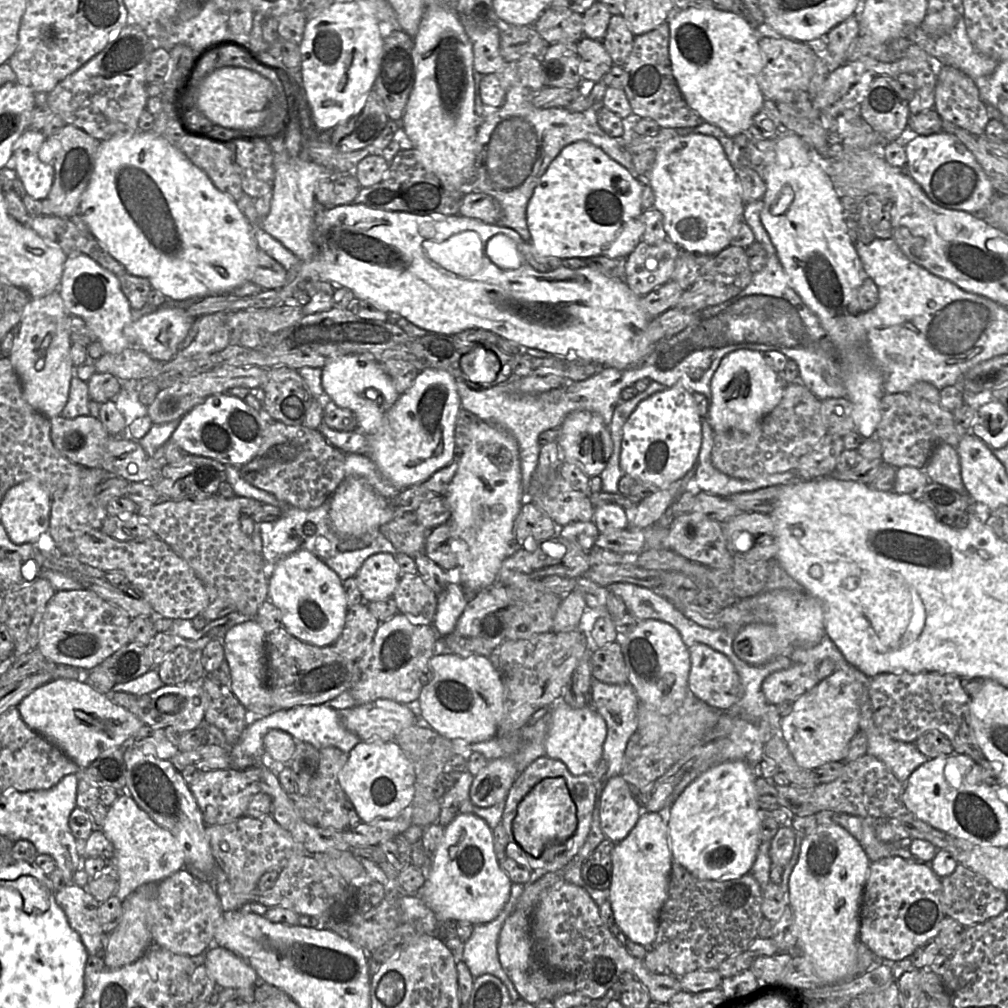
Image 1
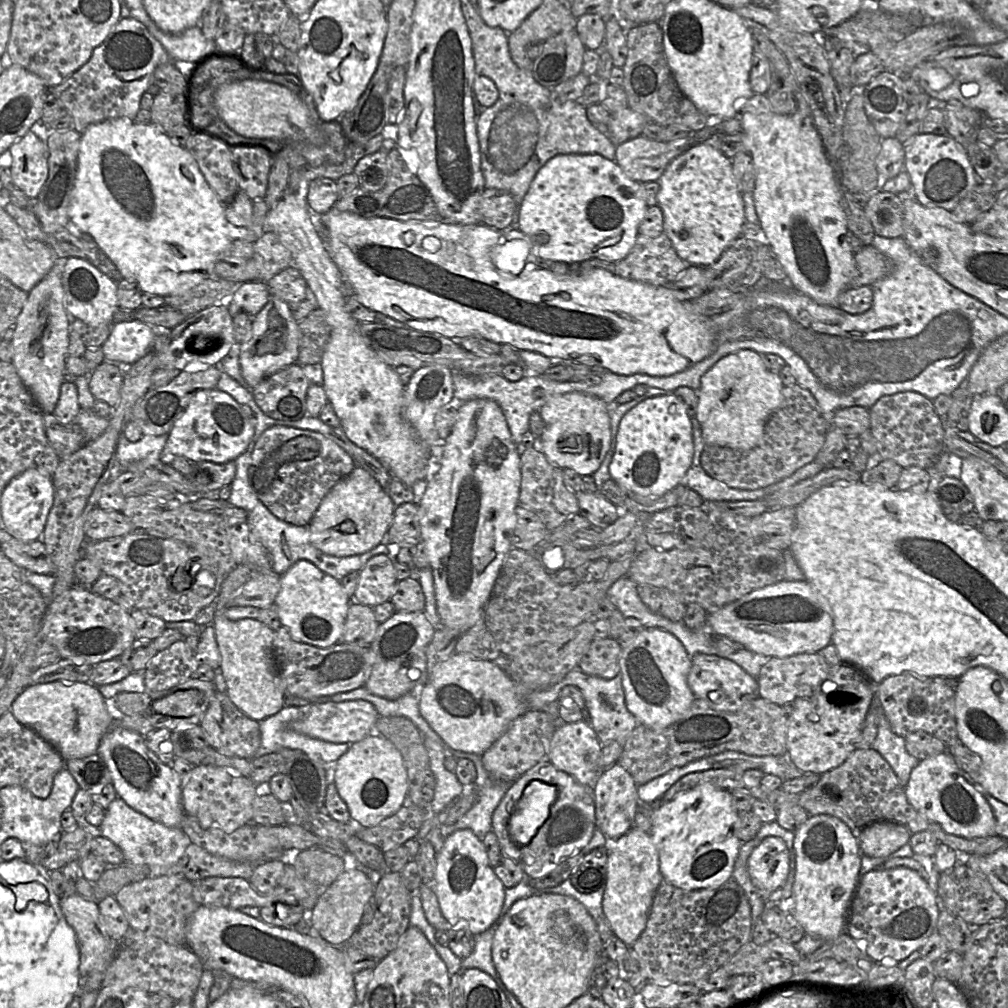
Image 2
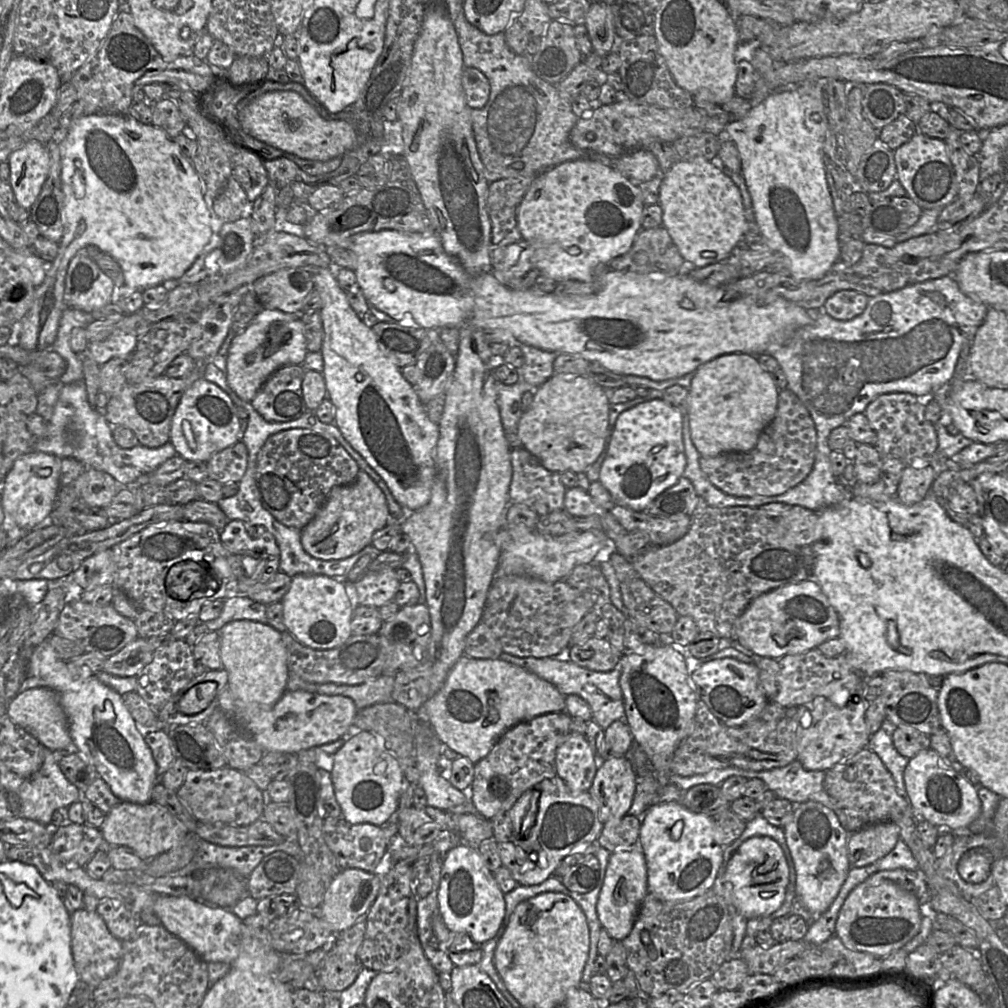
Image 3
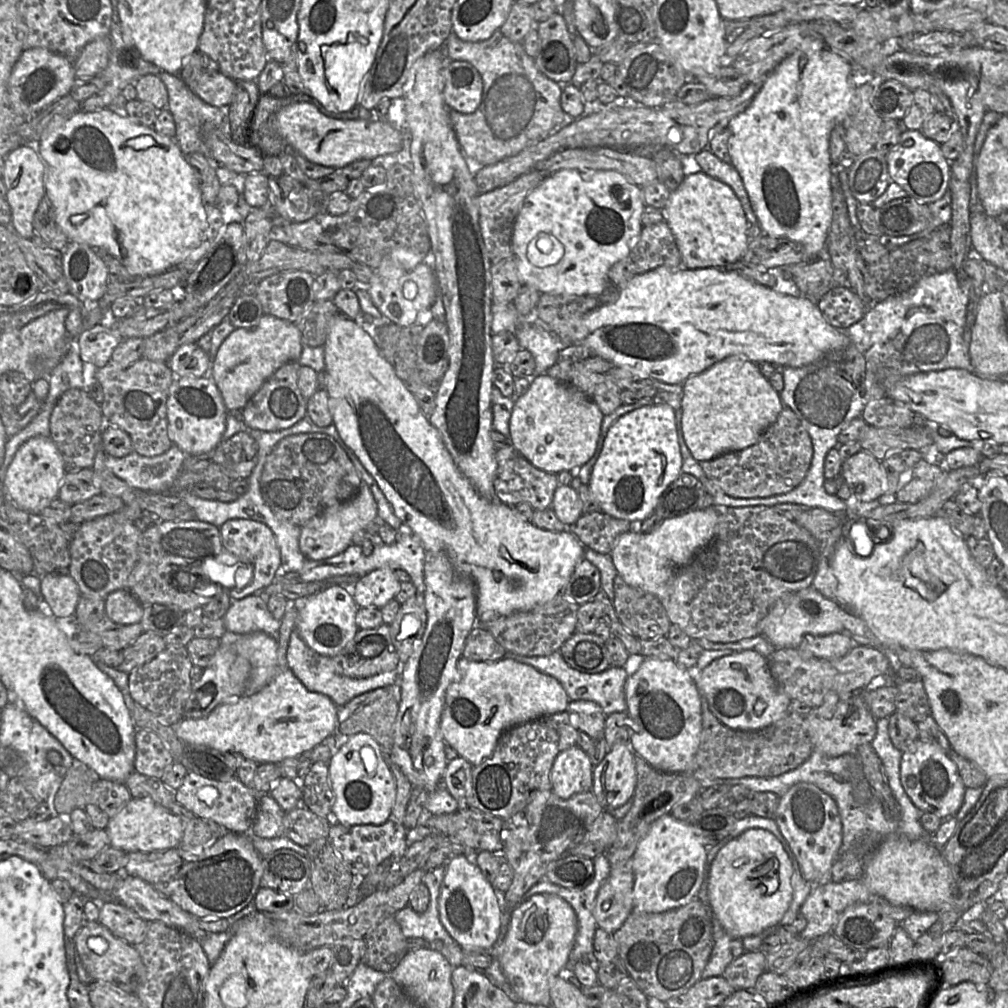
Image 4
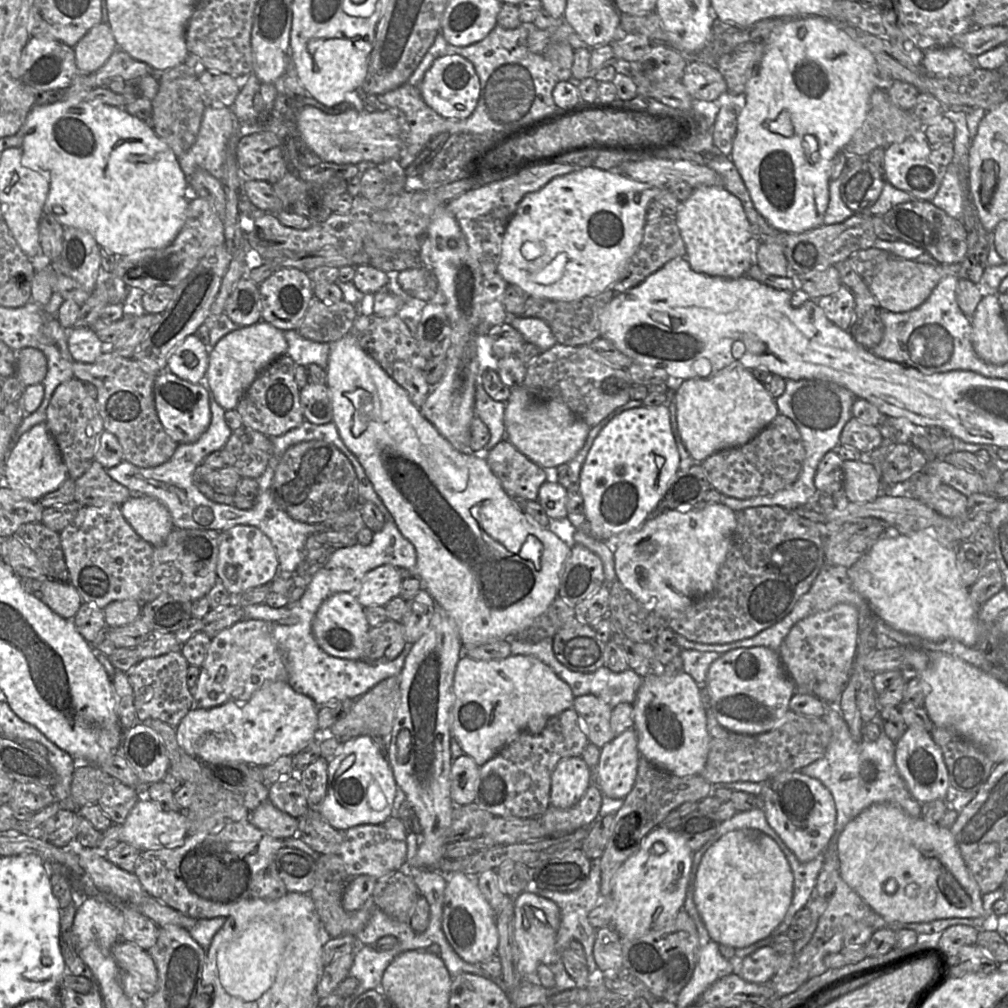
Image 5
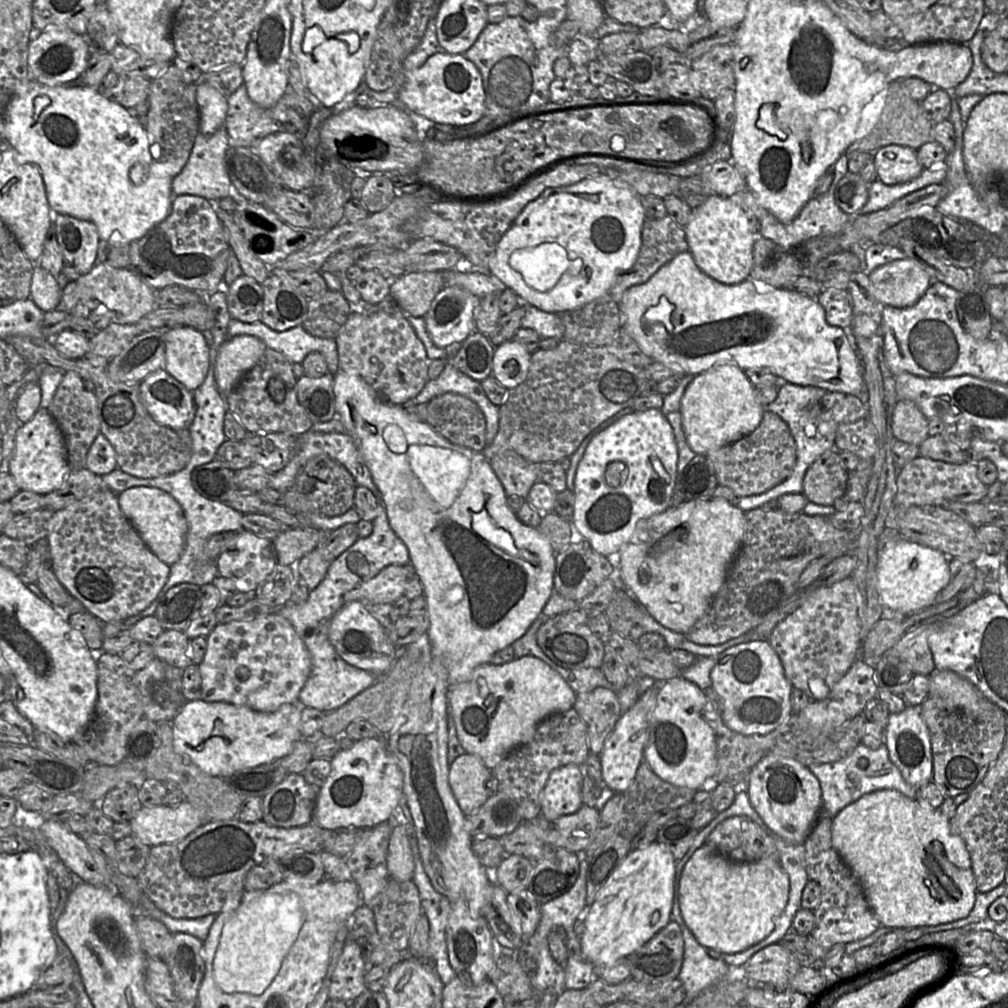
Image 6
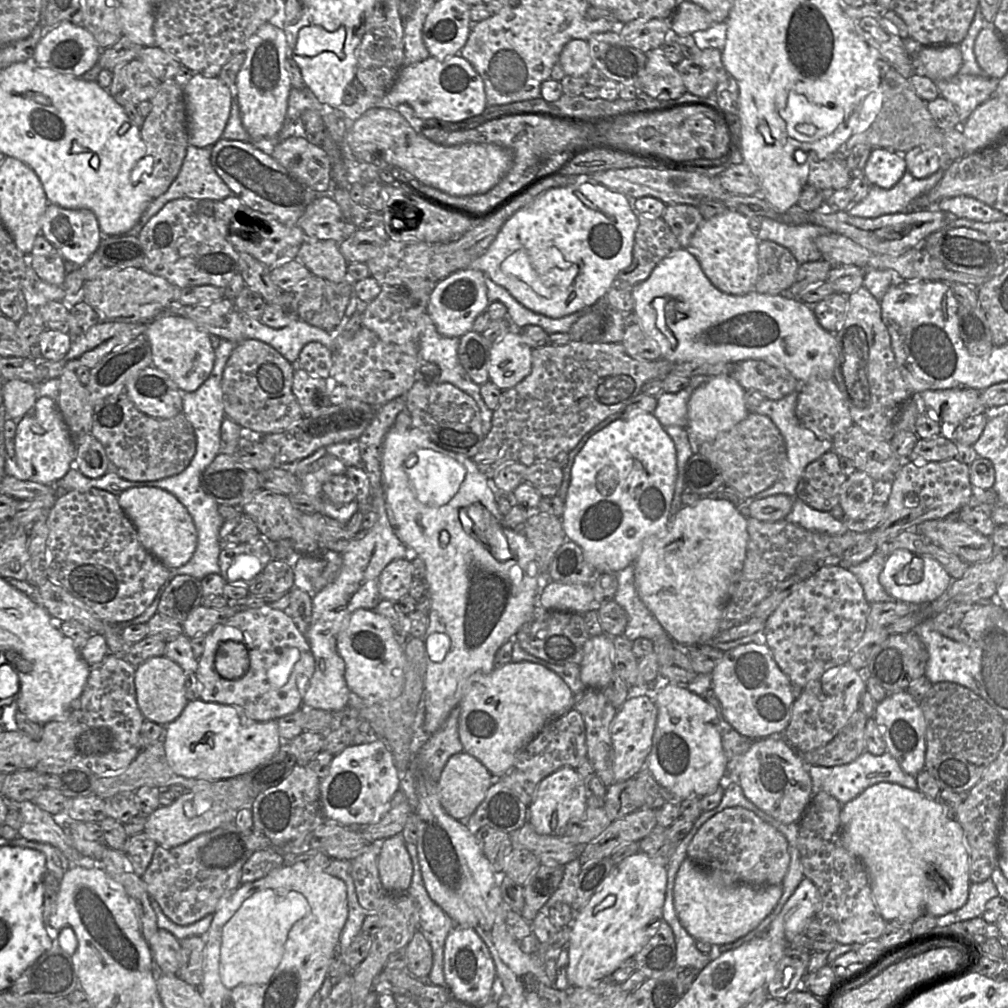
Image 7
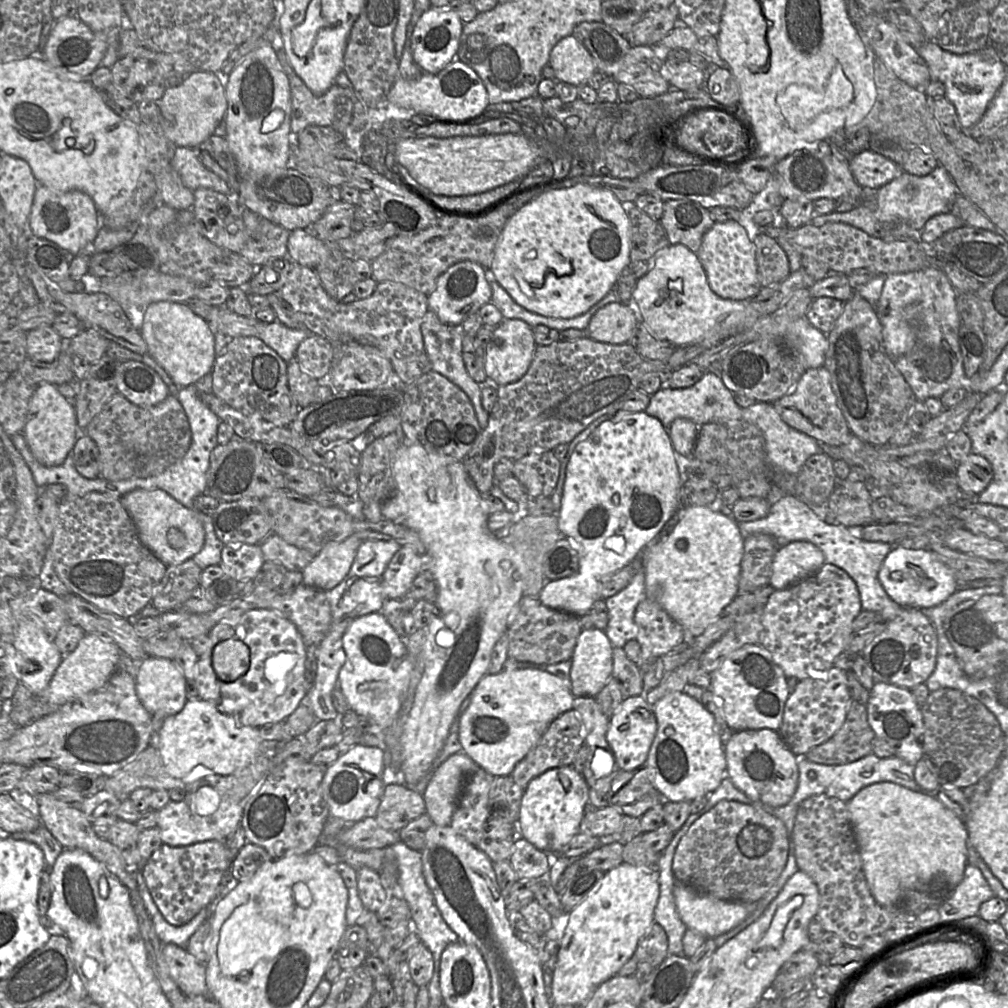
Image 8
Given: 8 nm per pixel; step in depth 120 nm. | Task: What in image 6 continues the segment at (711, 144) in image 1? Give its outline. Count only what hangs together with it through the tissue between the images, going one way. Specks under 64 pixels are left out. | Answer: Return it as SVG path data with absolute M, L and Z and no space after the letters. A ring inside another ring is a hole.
M711 195L704 203L693 209L691 218L684 227L688 251L692 254L698 268L712 279L727 285L734 285L750 279L753 269L753 248L757 236L752 232L750 221L743 209L729 197Z

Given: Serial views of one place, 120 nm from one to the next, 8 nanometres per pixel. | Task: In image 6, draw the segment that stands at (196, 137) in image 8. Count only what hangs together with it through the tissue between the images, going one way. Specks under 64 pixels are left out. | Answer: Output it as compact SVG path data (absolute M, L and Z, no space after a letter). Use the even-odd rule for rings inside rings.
M202 80L197 83L196 101L200 114L199 132L203 135L214 134L226 121L227 97Z

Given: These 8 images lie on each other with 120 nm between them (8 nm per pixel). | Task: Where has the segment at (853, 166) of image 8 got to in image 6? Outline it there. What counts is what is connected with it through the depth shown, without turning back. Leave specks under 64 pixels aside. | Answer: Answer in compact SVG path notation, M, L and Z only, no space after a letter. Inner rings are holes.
M887 145L872 154L877 179L886 185L909 182L924 170L917 159L916 150L899 145Z

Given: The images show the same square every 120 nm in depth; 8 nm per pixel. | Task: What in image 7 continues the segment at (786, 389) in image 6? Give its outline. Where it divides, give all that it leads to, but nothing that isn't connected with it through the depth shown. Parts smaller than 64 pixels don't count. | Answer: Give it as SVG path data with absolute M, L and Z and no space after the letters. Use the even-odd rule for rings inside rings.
M798 390L778 400L765 398L760 405L749 407L749 413L756 413L769 417L779 429L786 445L785 460L777 480L767 489L759 492L751 498L746 498L748 503L755 499L761 499L770 495L784 494L790 497L796 496L796 488L801 475L808 464L828 451L833 451L833 437L820 429L808 429L797 418L795 409L798 398Z

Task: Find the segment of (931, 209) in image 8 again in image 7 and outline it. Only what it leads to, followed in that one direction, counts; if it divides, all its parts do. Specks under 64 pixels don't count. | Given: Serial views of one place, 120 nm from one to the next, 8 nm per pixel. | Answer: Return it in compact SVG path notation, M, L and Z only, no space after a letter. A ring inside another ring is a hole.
M940 167L929 177L918 179L906 170L892 188L871 185L867 196L859 203L851 205L846 212L855 217L877 218L885 214L920 210L916 207L916 202L939 183L944 172Z

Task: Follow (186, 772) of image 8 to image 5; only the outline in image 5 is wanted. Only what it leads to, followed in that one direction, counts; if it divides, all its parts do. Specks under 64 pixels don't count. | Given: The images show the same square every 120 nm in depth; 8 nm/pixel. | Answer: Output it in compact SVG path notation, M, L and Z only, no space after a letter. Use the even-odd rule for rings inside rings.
M266 681L246 702L227 702L209 709L194 706L175 727L176 739L179 746L197 760L267 766L281 756L292 756L316 738L318 707L312 698L296 692L288 681Z

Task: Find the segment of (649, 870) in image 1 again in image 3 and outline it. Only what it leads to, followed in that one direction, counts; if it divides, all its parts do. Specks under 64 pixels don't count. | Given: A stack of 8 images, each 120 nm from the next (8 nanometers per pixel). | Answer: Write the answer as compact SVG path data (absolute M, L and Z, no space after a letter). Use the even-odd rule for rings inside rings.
M636 847L611 852L596 911L602 927L614 941L622 941L629 935L647 894L647 866L642 850Z

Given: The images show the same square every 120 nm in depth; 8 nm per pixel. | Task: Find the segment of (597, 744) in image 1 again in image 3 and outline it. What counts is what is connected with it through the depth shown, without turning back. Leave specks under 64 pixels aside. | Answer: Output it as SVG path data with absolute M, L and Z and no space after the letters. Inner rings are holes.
M571 731L556 750L556 775L571 792L586 792L599 767L585 735Z

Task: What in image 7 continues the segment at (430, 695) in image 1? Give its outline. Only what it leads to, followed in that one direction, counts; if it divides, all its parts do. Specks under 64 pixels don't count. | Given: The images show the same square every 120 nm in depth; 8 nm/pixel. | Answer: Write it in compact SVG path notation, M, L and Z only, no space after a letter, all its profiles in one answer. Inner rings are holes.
M510 661L490 673L471 675L459 706L458 734L463 751L478 759L493 777L502 777L510 770L518 754L549 721L574 708L574 694L558 674L546 667L529 661Z

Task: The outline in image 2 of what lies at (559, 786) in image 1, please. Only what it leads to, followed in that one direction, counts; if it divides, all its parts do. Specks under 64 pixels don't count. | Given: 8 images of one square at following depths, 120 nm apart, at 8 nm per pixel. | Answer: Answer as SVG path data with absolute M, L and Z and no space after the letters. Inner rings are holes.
M539 780L532 781L524 790L509 819L509 833L519 846L528 845L550 814L557 799L557 788Z

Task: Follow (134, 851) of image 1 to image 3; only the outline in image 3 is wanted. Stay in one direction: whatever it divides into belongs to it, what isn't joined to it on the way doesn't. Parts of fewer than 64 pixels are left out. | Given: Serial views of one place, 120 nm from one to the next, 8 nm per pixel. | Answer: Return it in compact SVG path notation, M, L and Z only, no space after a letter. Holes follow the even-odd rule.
M122 801L106 815L101 832L105 845L127 846L140 858L149 861L174 848L189 830L179 818L156 802L137 804Z

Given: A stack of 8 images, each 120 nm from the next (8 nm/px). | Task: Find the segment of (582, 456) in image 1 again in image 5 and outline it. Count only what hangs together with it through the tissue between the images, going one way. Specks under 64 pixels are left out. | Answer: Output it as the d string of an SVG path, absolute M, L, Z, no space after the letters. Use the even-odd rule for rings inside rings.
M523 386L511 389L505 402L505 439L545 470L569 463L585 444L590 427L560 400L539 401Z

